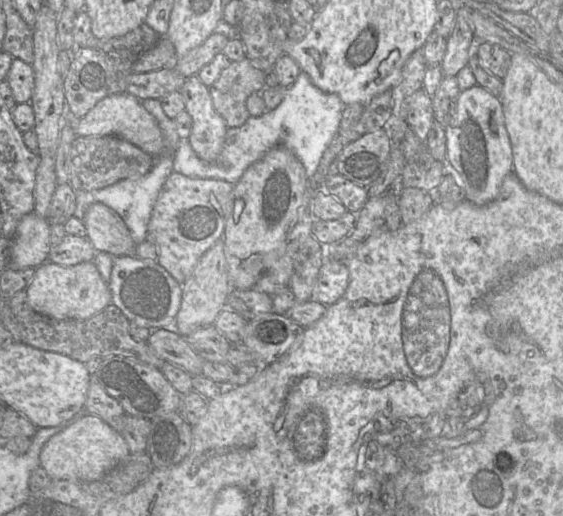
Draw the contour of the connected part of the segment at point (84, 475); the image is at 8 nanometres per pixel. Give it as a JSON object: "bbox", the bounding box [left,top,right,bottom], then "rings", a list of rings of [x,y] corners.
{"bbox":[39,415,129,482],"rings":[[[86,415],[50,437],[41,449],[39,460],[52,480],[91,482],[101,479],[129,454],[119,431],[96,415]]]}

